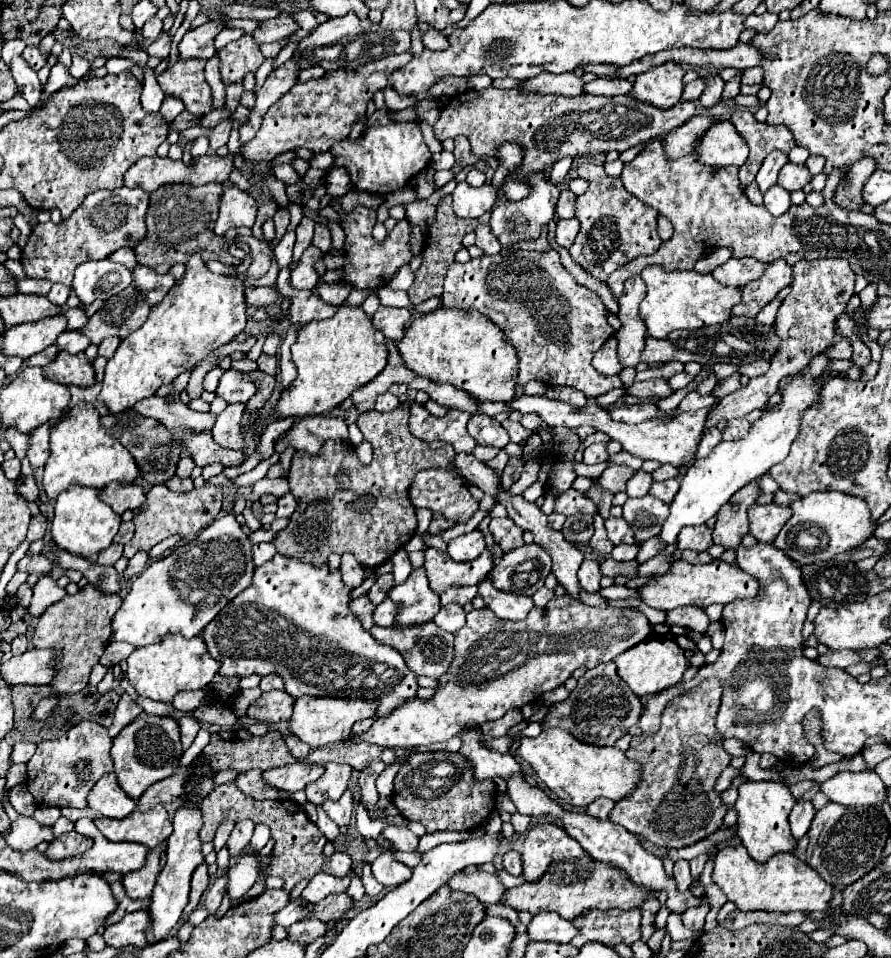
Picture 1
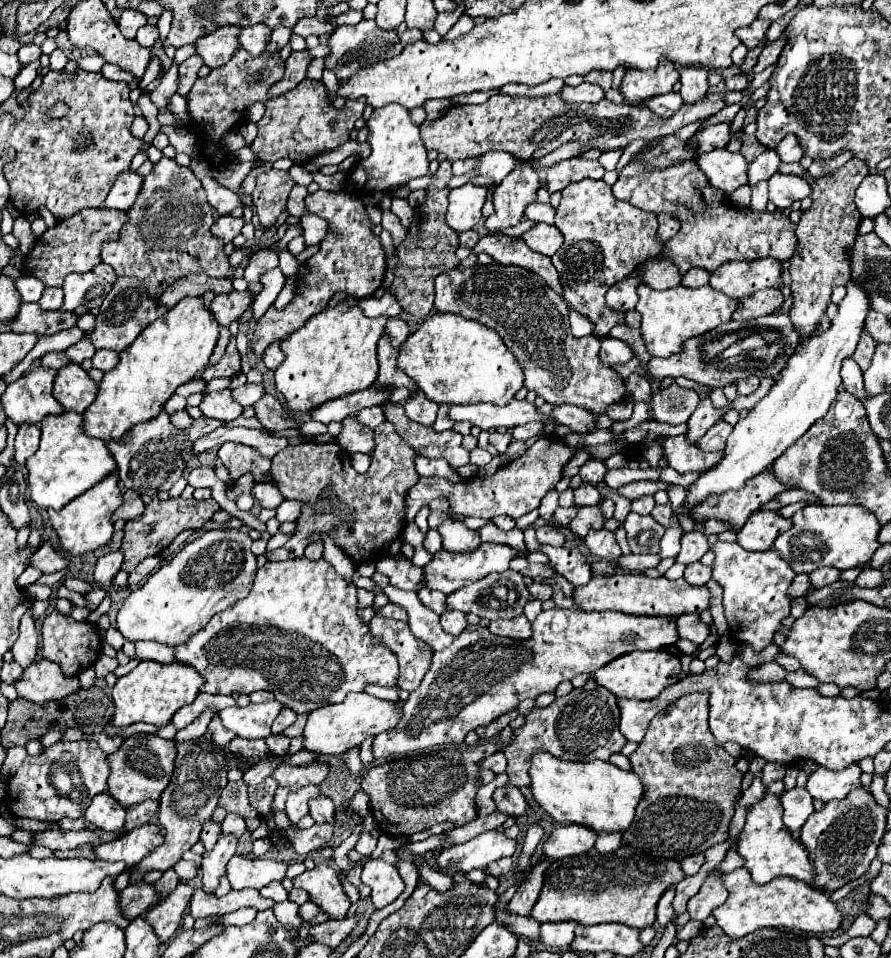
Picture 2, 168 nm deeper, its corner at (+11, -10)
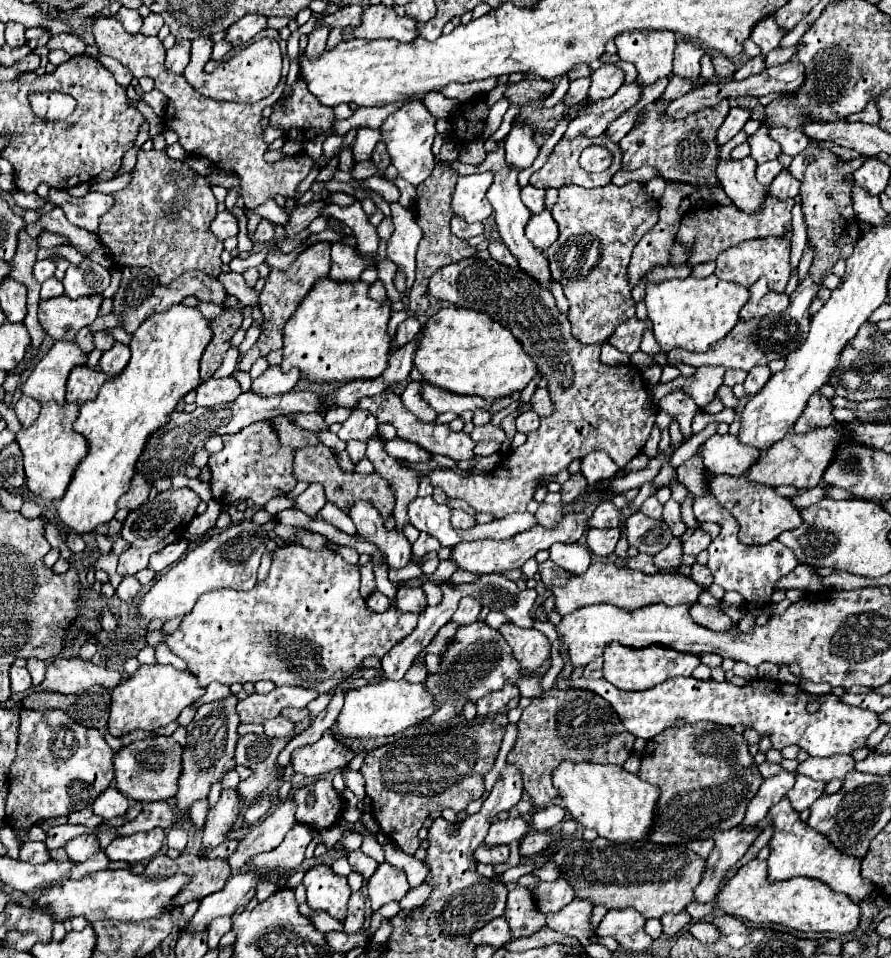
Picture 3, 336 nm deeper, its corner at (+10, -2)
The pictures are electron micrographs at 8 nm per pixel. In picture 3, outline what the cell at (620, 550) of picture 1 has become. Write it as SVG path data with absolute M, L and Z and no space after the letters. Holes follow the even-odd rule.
M674 538L662 552L658 552L654 556L654 564L660 568L660 570L678 570L678 566L682 564L680 562L682 558L682 542L678 538Z

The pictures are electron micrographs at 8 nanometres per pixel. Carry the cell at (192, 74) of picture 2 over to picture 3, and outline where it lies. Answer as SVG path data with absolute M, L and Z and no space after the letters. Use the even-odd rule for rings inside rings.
M196 38L196 42L192 42L192 56L190 56L190 64L184 70L184 78L198 92L215 100L233 102L258 102L272 94L282 72L282 54L278 42L268 38L258 40L246 46L244 50L240 50L228 62L222 62L222 70L214 70L212 74L206 74L204 66L210 60L212 46L214 42L210 38Z

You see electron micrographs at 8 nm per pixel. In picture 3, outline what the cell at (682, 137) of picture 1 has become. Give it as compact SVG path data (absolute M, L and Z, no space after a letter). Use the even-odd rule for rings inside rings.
M730 108L724 124L720 126L720 130L716 134L716 144L722 146L730 138L734 138L734 134L738 134L748 120L750 120L750 112L748 110L744 110L744 108Z

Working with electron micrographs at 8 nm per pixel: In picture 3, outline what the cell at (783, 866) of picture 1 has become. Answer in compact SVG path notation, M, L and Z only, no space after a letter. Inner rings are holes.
M752 860L744 864L722 888L716 906L730 916L754 922L754 924L784 924L804 932L834 932L848 934L858 926L860 908L856 902L828 890L820 882L808 878L792 878L788 882L768 882L764 878L764 860Z

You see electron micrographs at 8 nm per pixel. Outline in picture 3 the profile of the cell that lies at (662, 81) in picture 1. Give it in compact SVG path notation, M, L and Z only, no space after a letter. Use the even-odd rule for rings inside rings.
M668 30L632 32L614 38L618 46L618 58L632 62L638 70L638 84L652 86L660 78L672 72L672 58L676 36Z

